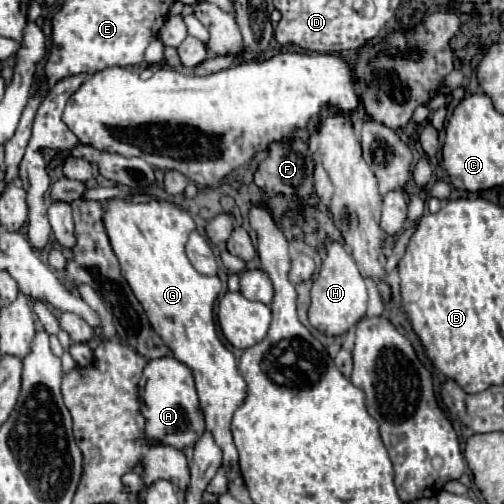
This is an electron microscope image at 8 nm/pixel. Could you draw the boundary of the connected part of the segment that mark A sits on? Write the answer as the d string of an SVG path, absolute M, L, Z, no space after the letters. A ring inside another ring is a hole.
M167 356L167 358L149 360L143 374L145 374L147 382L145 382L145 390L143 390L141 412L147 418L149 438L161 440L175 448L185 448L185 446L195 444L205 430L205 418L199 408L191 370L185 364L181 364L179 360Z

